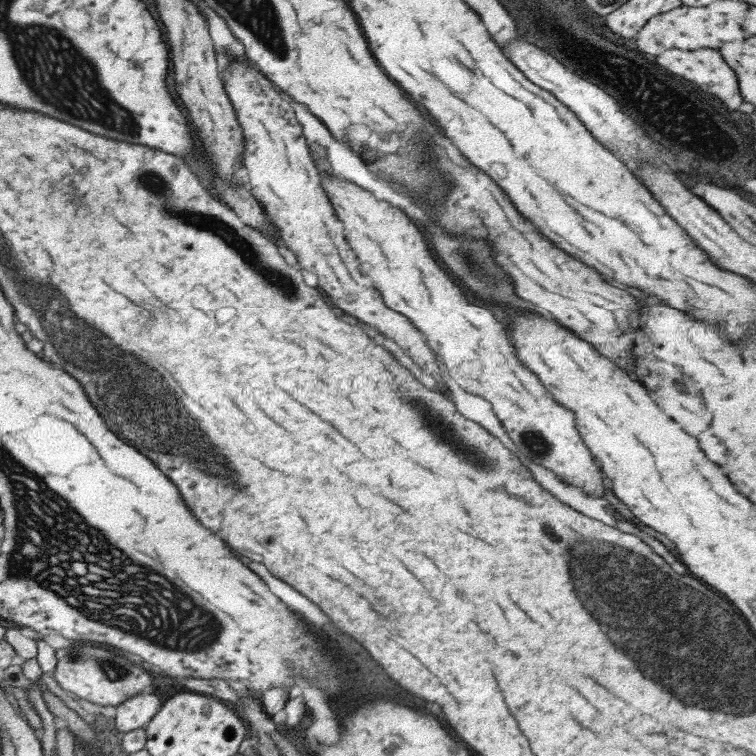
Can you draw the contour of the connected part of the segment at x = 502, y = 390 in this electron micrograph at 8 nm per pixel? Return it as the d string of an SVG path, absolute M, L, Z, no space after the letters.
M326 172L321 173L321 188L325 190L331 202L335 216L343 224L345 240L351 244L351 250L357 252L355 256L359 260L359 272L371 279L387 308L405 316L410 320L410 324L419 330L426 345L439 360L443 371L449 374L449 378L453 378L453 382L461 386L465 392L481 396L491 404L497 420L505 428L505 434L521 454L525 454L535 464L553 470L557 478L563 478L565 482L581 488L585 495L604 497L601 496L601 474L597 466L593 466L591 452L583 446L583 442L577 436L573 412L557 406L551 400L551 396L547 396L548 392L543 388L543 384L537 382L537 378L517 362L517 356L513 356L515 352L507 342L503 326L491 316L491 312L481 306L467 304L461 288L437 266L433 254L427 250L427 242L421 236L419 228L413 222L409 222L409 218L401 210L393 208L385 200L375 200L371 192L351 184L349 180L339 180Z

